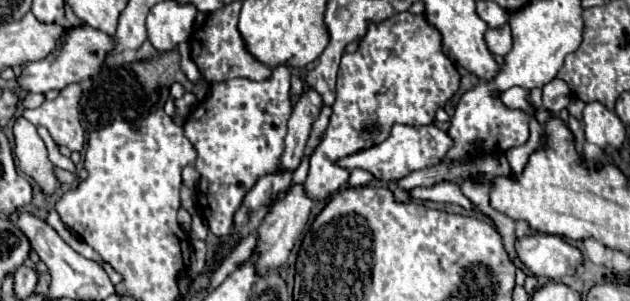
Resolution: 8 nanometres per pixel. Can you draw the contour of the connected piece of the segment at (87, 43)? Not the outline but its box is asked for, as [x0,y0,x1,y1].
[18,26,112,92]

